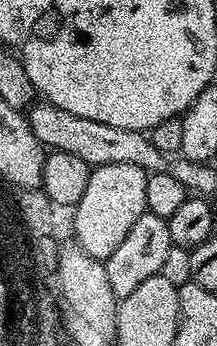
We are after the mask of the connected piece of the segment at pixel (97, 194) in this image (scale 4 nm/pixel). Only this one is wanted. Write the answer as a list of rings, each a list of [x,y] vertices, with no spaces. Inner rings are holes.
[[[106,163],[92,169],[90,183],[86,183],[86,191],[74,207],[73,213],[76,214],[72,217],[72,229],[76,232],[75,244],[86,251],[86,255],[102,262],[114,255],[118,243],[126,239],[130,227],[134,227],[134,223],[138,223],[146,211],[147,178],[144,169],[134,167],[134,163]]]

